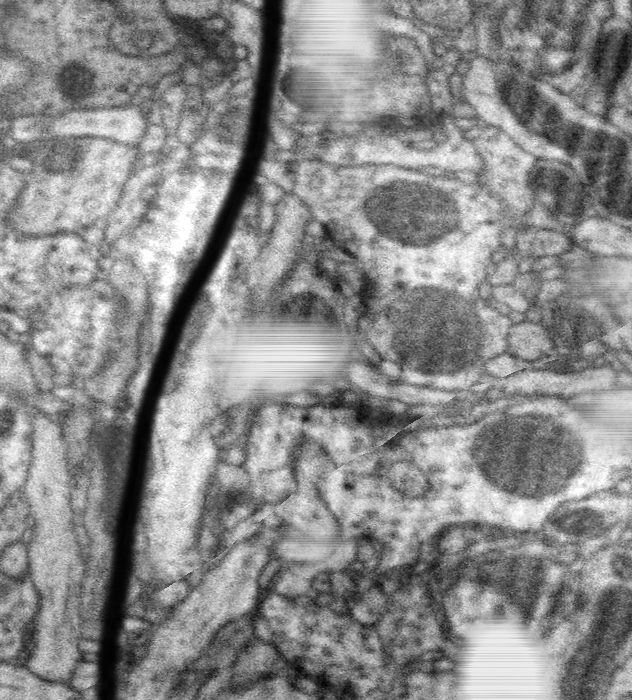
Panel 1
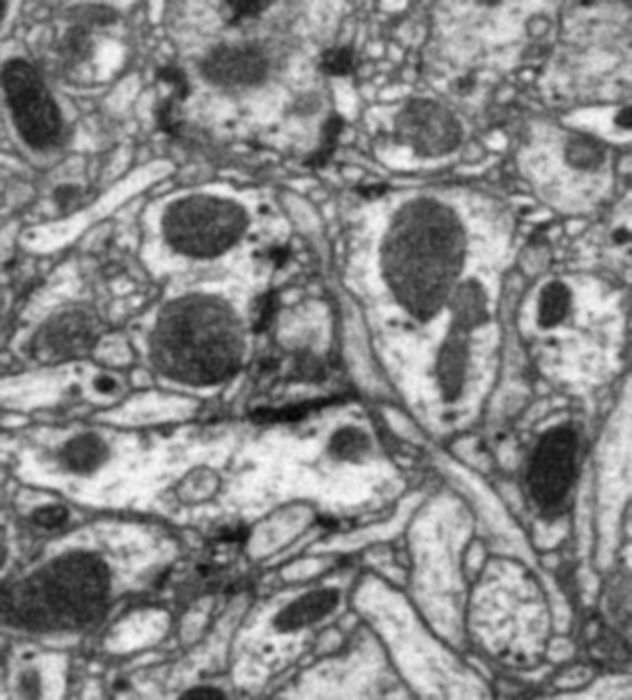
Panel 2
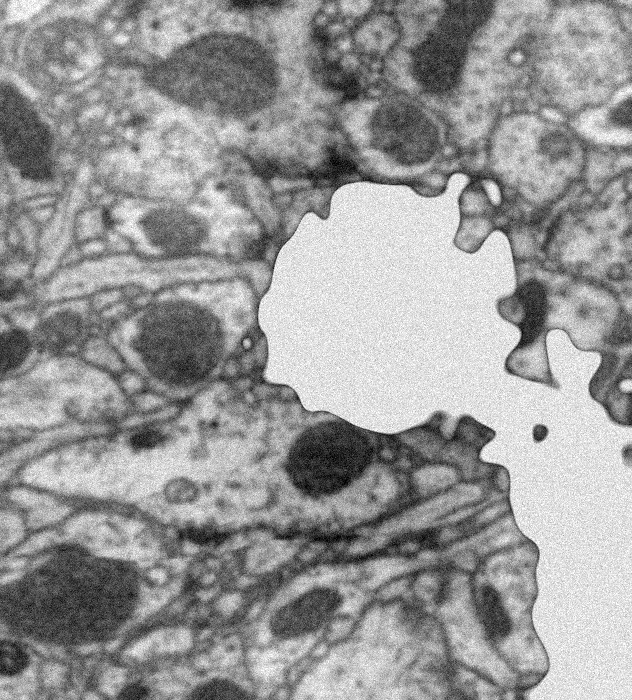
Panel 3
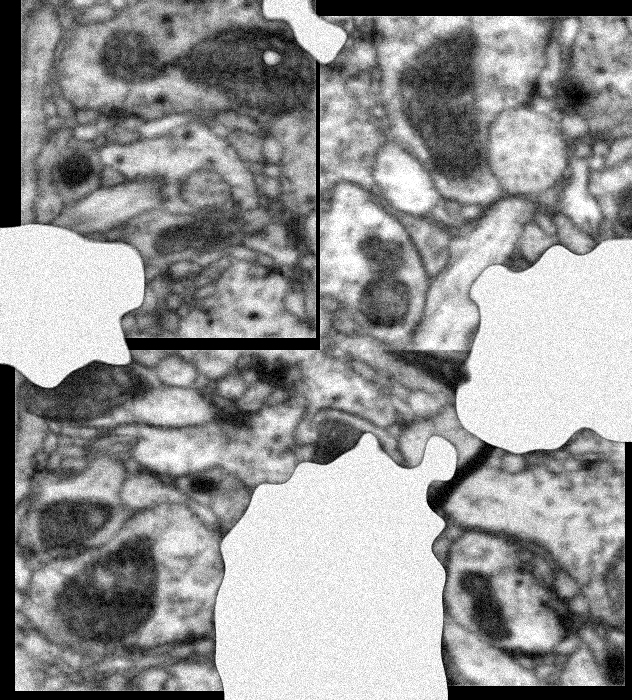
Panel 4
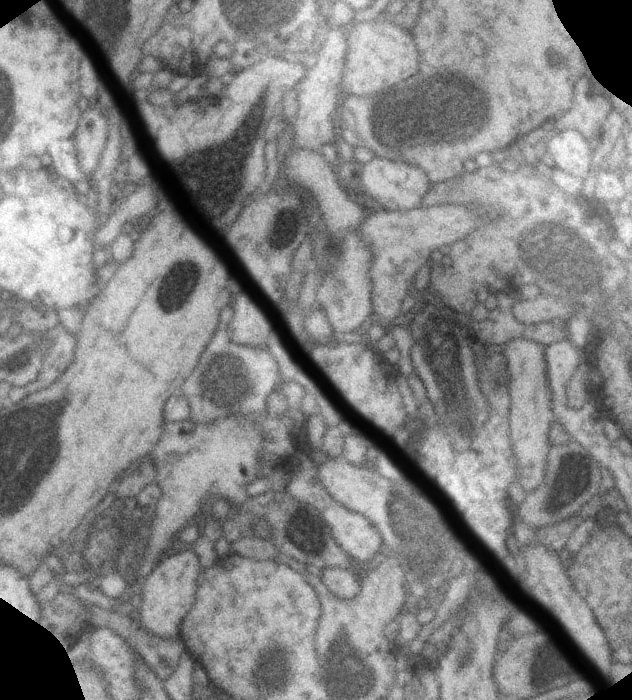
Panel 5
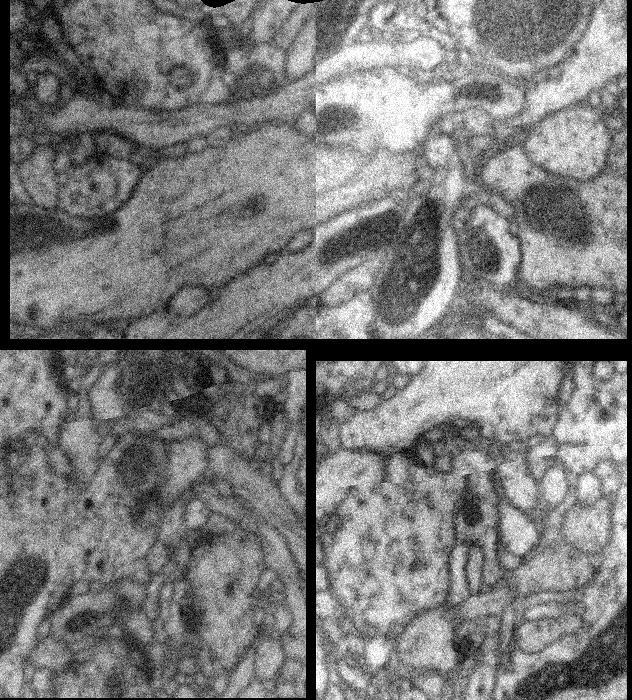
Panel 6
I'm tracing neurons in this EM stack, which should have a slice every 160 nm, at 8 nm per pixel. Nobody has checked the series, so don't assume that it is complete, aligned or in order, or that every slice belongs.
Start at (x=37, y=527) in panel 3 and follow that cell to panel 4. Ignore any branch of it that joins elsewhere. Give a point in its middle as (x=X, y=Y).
(x=142, y=490)

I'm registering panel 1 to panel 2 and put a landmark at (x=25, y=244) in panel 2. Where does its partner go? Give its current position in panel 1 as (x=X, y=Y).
(x=610, y=235)

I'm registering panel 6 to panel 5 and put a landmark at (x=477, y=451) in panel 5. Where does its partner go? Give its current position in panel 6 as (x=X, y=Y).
(x=67, y=528)

